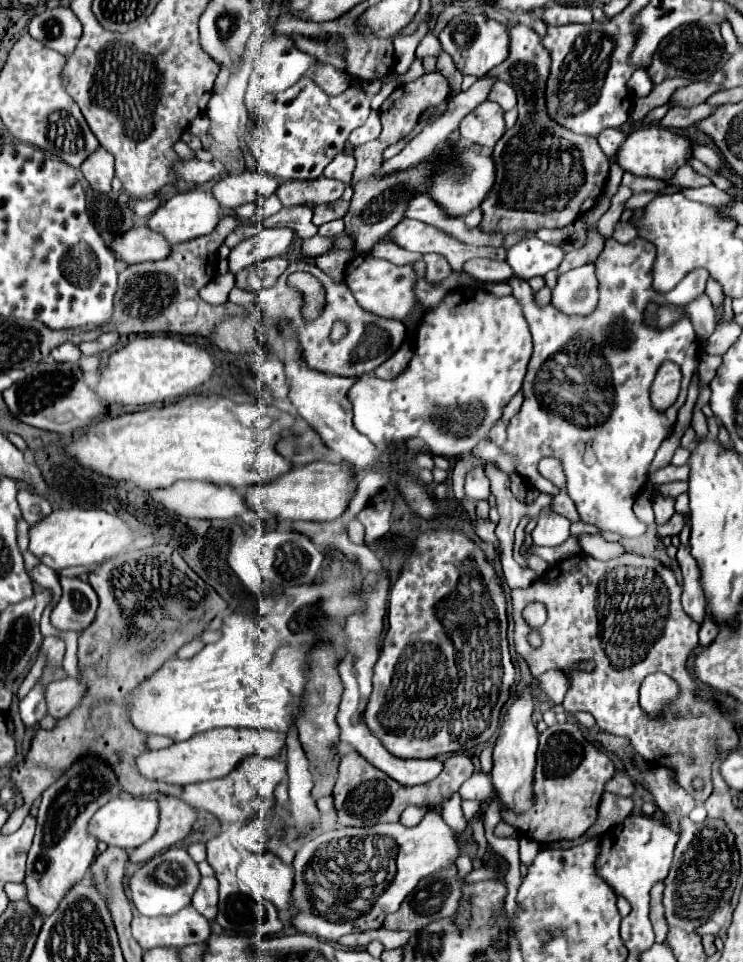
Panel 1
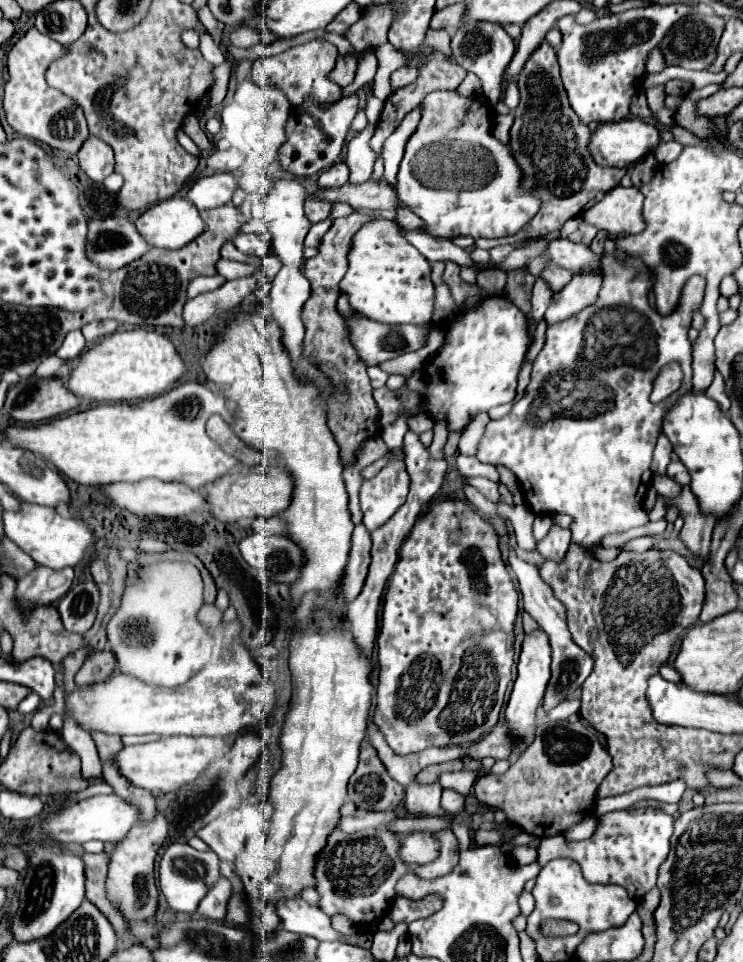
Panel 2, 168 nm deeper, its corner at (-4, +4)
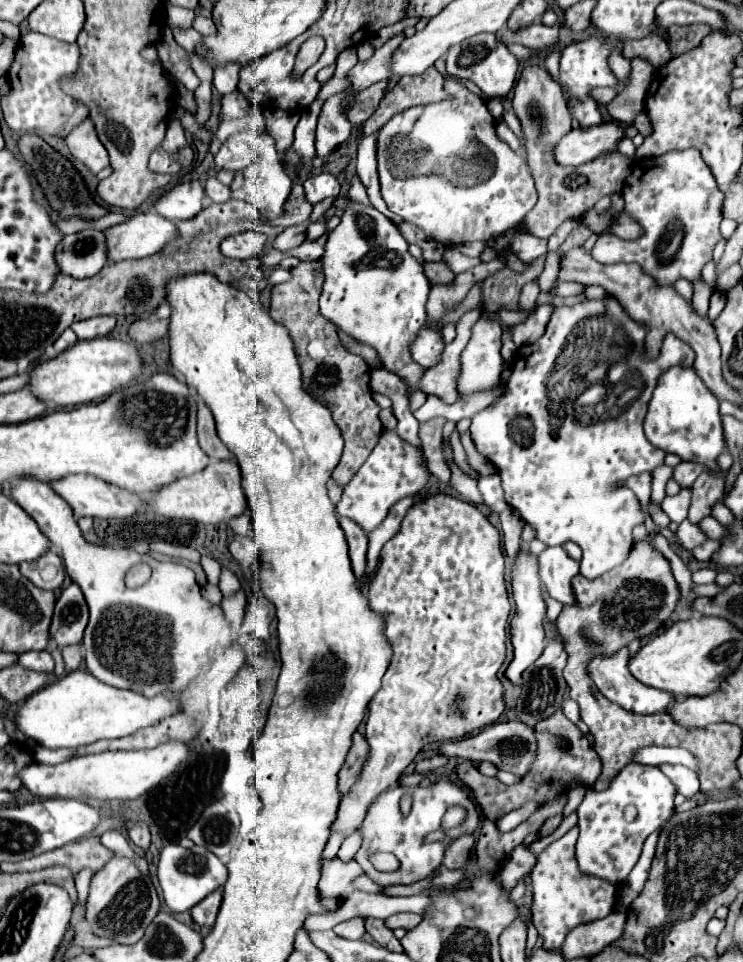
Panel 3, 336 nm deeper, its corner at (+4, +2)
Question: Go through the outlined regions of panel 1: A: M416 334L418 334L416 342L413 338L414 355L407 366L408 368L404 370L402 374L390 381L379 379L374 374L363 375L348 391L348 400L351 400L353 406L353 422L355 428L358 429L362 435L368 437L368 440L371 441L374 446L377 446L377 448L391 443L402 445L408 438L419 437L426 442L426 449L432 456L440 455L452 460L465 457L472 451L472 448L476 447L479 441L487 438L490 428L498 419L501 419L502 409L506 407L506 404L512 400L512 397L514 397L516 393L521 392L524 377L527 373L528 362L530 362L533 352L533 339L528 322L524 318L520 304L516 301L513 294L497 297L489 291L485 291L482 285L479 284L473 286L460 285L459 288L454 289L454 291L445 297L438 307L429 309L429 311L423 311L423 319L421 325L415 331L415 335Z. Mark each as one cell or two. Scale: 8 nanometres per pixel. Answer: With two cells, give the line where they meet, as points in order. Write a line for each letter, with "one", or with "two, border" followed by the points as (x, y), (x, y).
A: one

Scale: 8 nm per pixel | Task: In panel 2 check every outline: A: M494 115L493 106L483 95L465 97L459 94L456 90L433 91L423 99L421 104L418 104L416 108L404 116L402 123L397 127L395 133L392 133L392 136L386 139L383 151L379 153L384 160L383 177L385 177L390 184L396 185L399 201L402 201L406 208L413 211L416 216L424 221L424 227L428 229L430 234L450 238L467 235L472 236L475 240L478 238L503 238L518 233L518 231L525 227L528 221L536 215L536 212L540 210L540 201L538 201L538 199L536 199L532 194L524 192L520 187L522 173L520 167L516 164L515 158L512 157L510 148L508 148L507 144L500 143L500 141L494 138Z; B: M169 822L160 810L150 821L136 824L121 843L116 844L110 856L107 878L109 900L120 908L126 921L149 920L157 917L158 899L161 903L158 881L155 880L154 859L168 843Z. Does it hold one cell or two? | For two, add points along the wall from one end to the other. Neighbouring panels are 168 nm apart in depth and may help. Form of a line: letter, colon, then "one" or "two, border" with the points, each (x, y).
A: two, border (422, 103), (419, 123), (409, 137), (405, 145), (404, 154), (399, 162), (396, 183)
B: one

